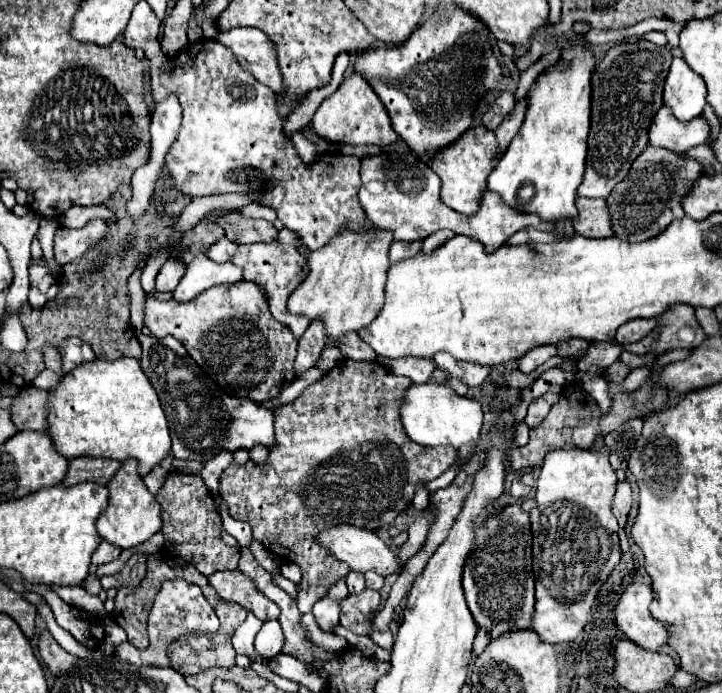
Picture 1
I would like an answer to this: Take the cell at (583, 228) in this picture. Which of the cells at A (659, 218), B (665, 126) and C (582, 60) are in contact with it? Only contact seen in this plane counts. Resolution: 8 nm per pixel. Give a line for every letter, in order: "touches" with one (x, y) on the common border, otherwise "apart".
A: touches (609, 216)
B: apart
C: touches (576, 207)

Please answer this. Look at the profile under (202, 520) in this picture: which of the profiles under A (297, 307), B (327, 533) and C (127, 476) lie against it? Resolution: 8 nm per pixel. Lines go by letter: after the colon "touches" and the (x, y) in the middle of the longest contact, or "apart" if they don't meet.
A: apart
B: apart
C: touches (161, 511)

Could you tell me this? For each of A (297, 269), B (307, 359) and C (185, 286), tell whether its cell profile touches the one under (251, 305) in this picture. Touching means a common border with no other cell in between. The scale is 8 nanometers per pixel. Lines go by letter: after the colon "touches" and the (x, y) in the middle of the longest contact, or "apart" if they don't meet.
A: touches (269, 309)
B: touches (294, 358)
C: touches (205, 291)

